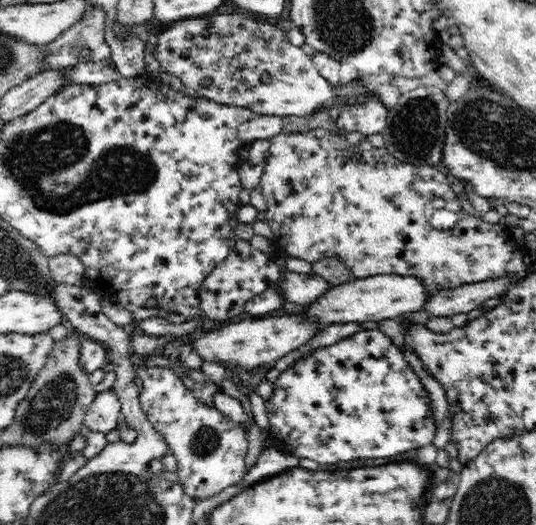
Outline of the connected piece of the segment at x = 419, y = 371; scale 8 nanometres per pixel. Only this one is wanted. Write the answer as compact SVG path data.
M404 350L403 352L405 360L409 363L409 366L413 368L415 374L417 374L419 380L423 383L423 386L425 386L430 399L430 412L432 416L434 416L436 423L439 423L440 426L441 420L449 412L447 391L445 391L441 381L425 367L421 358L414 353L411 354Z

